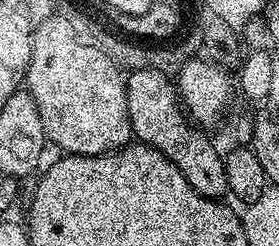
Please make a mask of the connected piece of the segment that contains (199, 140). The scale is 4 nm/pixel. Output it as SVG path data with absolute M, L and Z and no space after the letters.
M160 69L136 70L126 91L131 134L141 144L151 145L164 154L192 183L200 195L222 199L227 196L226 162L223 154L205 137L203 130L191 122L179 96L178 86Z

